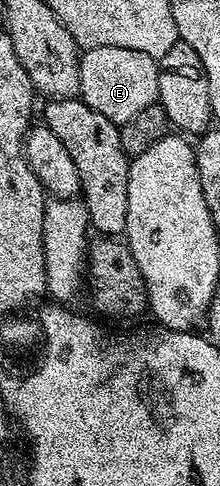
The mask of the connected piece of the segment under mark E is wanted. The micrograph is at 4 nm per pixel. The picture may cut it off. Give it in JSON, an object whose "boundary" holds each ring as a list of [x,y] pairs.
{"boundary":[[[96,46],[85,49],[79,58],[79,93],[81,100],[96,114],[104,114],[121,126],[144,106],[158,98],[158,60],[151,53],[124,50],[124,46]]]}

